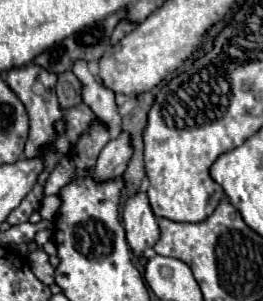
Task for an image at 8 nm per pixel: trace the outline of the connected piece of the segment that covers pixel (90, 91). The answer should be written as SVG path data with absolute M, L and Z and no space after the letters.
M78 61L72 67L72 73L80 79L82 83L82 101L98 115L98 119L114 133L116 127L120 127L122 119L118 113L118 107L114 103L114 93L90 73L86 61Z

